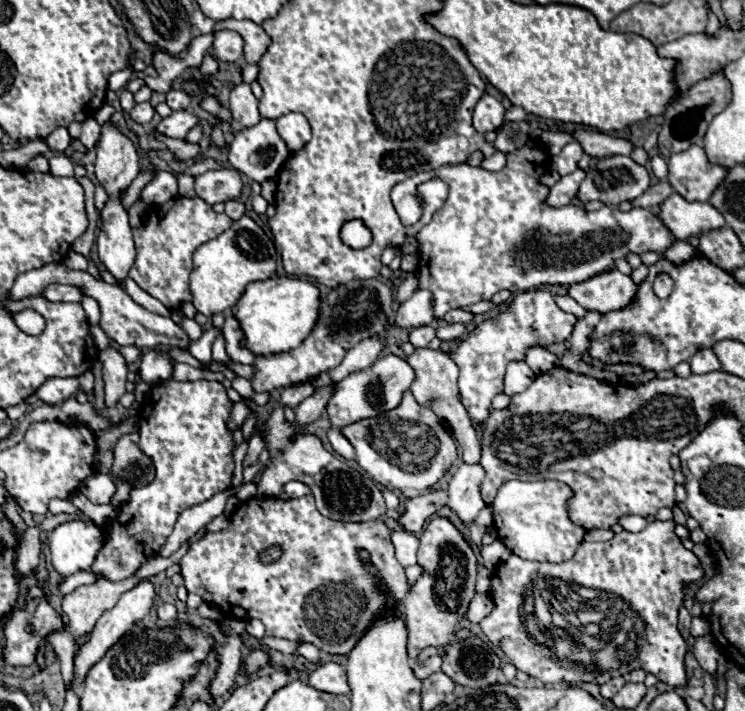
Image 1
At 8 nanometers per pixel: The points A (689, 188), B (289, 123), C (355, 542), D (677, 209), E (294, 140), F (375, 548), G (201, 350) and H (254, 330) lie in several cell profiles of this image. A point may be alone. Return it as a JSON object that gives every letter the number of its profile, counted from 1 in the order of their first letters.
{"A":1,"B":2,"C":3,"D":4,"E":2,"F":3,"G":5,"H":6}

